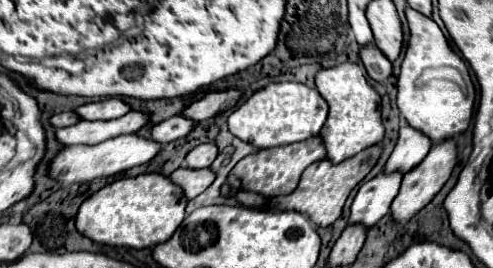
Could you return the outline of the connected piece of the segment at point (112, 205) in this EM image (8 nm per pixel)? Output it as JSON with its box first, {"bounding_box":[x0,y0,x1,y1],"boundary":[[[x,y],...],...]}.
{"bounding_box":[76,173,188,249],"boundary":[[[142,173],[138,177],[118,179],[92,193],[78,209],[76,229],[88,239],[112,245],[146,249],[168,241],[184,221],[188,199],[182,189],[160,173]]]}

